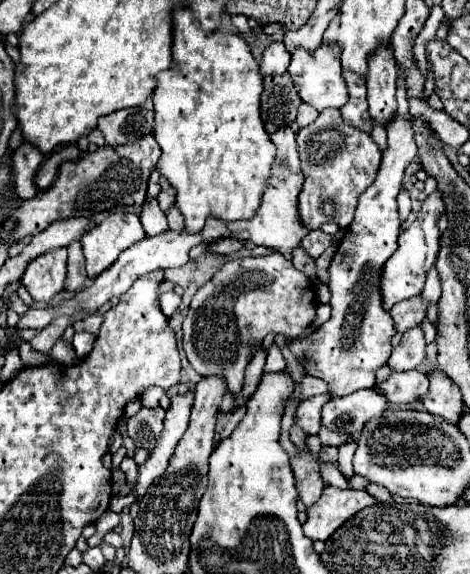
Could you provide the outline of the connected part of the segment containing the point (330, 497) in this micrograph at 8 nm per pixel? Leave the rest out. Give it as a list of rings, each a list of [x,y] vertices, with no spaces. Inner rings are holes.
[[[324,487],[322,497],[310,507],[308,519],[304,523],[304,535],[312,541],[320,539],[326,541],[346,519],[362,511],[364,507],[376,505],[378,501],[368,495],[368,491],[358,489],[338,489],[338,487]]]

